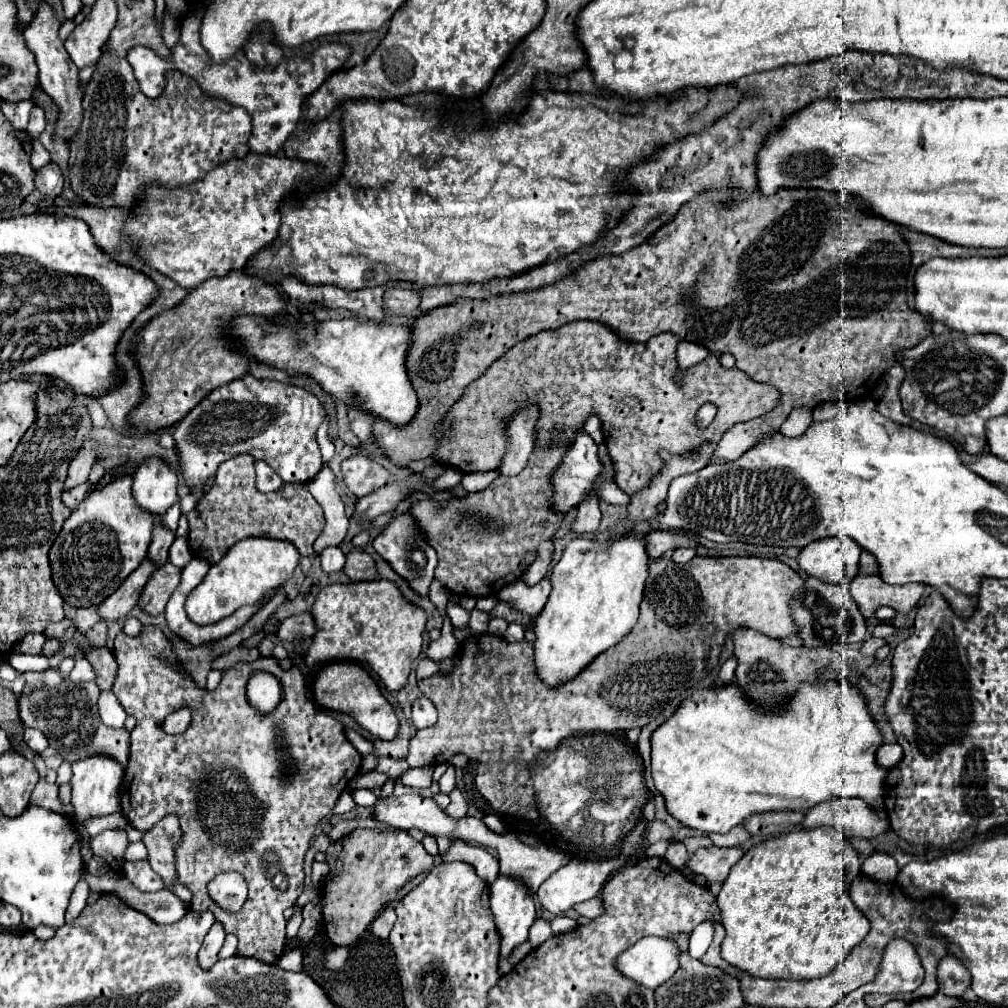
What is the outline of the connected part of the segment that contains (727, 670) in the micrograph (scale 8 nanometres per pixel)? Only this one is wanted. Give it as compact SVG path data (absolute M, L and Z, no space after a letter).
M735 656L727 658L727 662L723 662L721 670L719 670L719 684L727 684L733 680L733 674L735 674L735 668L737 668L737 660Z

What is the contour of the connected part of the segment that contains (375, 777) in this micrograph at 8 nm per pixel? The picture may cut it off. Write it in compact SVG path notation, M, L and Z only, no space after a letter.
M373 770L373 772L367 772L367 774L359 776L359 778L355 778L355 780L349 784L349 788L377 788L377 786L383 786L387 780L389 780L389 778L387 778L385 774Z

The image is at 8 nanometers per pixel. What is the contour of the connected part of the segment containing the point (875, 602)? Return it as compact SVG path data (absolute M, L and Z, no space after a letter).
M861 552L859 574L851 580L849 592L859 604L859 610L865 618L871 618L879 606L891 606L893 610L907 614L917 606L925 586L923 584L903 584L891 586L879 576L879 564L869 552Z

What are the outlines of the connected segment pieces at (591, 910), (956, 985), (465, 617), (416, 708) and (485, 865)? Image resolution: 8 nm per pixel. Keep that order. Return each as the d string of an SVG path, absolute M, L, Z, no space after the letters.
M595 898L595 902L579 904L579 908L575 908L575 910L585 918L597 918L601 914L601 902L599 902L599 898Z
M947 954L937 968L937 980L939 980L939 992L961 998L971 988L971 974L969 970L957 960L957 956Z
M449 602L447 604L447 614L449 614L449 618L451 618L451 622L457 630L463 630L463 628L469 626L469 612L463 606Z
M425 696L417 698L413 704L411 704L411 714L413 714L413 724L415 728L427 728L427 726L433 726L435 720L437 720L437 710L433 706L433 702Z
M453 844L443 858L445 858L445 862L463 860L463 862L473 864L479 878L483 878L487 884L493 884L499 878L499 862L485 848L475 848L475 846L467 846L467 844Z

